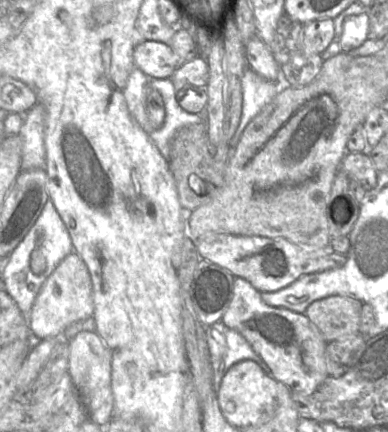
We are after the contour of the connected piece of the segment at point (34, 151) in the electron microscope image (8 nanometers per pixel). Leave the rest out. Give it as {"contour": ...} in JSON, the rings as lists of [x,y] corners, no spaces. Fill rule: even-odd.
{"contour":[[[36,103],[34,107],[28,110],[26,115],[20,115],[24,120],[18,133],[22,140],[21,171],[34,168],[45,169],[45,108],[40,103]]]}

